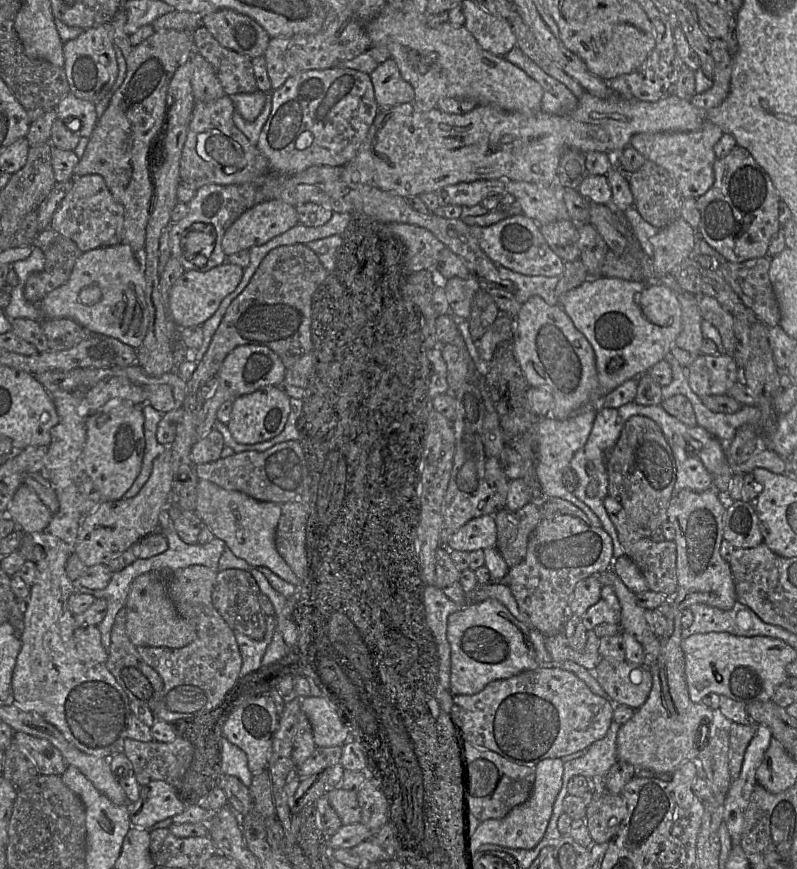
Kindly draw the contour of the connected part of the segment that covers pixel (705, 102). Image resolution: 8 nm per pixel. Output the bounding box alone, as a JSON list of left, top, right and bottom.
[690,39,732,110]

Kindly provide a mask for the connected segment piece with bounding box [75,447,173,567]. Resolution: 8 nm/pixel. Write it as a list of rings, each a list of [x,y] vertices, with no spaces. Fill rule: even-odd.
[[[170,448],[153,463],[152,474],[140,492],[131,499],[102,501],[92,512],[84,515],[76,540],[75,553],[87,566],[107,564],[143,537],[159,528],[159,515],[171,502],[173,488],[172,453]]]

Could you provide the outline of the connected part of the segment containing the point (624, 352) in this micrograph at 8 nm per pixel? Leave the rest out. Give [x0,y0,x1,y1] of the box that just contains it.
[560,277,682,408]

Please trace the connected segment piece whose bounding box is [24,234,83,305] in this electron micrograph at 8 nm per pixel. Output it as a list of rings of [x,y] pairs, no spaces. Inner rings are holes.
[[[58,234],[45,251],[44,269],[32,273],[26,280],[26,300],[39,305],[47,294],[65,284],[82,254],[74,241]]]

